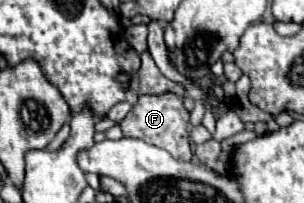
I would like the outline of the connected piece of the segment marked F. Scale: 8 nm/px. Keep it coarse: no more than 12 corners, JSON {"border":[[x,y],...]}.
{"border":[[173,93],[141,95],[125,137],[191,159],[187,109]]}

